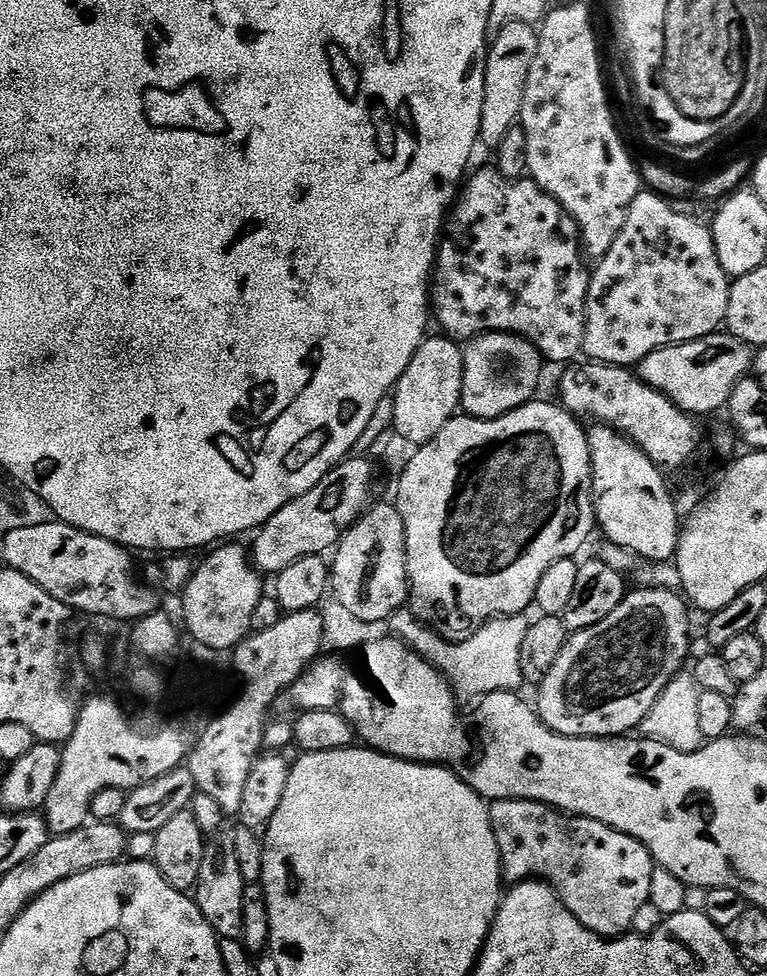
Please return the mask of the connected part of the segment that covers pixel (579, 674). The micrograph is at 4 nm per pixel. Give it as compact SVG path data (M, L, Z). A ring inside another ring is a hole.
M663 586L629 591L624 600L598 626L590 626L569 635L558 662L554 662L550 674L538 685L540 697L534 707L540 721L550 730L563 736L623 736L639 729L650 714L650 706L658 702L658 694L666 690L668 683L685 667L688 647L692 644L692 632L688 629L689 605L679 591Z

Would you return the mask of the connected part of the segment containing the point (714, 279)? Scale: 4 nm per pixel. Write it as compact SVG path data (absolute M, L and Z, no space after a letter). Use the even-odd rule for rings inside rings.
M641 190L628 207L626 226L622 226L618 238L614 238L610 254L602 257L591 273L583 355L598 364L631 369L654 354L654 350L710 336L728 319L731 289L730 277L722 270L722 262L718 262L714 250L711 227L678 214L665 197L651 190Z

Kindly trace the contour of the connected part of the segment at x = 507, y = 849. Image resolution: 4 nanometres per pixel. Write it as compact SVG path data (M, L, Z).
M494 800L488 813L498 842L502 876L509 885L521 884L523 880L543 880L556 891L566 910L599 936L615 938L631 929L634 914L650 898L650 874L654 867L652 855L642 842L597 820L568 815L536 800Z

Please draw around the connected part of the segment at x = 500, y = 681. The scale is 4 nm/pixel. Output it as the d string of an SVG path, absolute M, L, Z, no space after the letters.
M408 606L398 609L386 623L387 631L395 639L413 648L444 675L461 701L476 702L495 692L516 692L524 684L522 641L526 638L530 623L527 615L498 616L494 620L487 620L477 632L455 642L439 636L433 628L419 620Z

